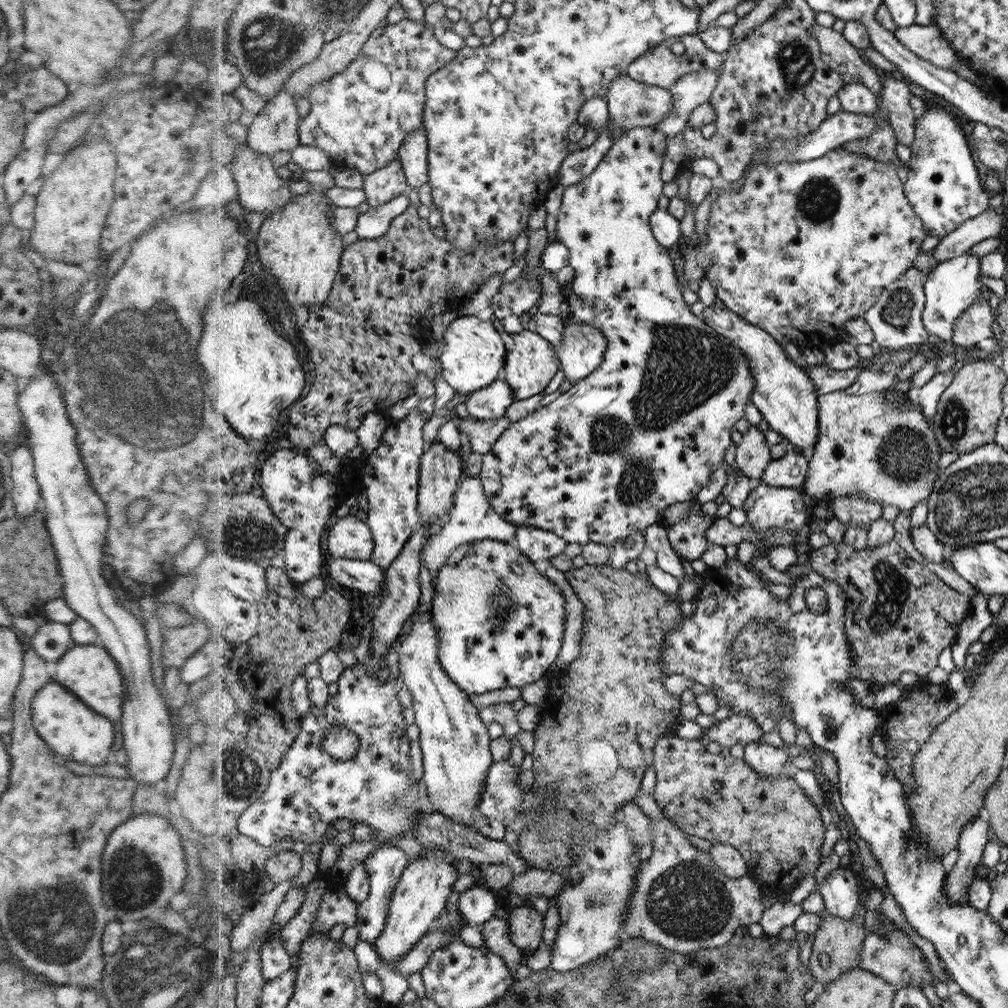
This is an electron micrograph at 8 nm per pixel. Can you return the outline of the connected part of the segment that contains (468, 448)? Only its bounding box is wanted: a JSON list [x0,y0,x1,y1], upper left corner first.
[459,416,511,460]

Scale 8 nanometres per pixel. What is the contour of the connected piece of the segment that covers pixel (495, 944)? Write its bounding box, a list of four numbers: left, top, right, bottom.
[481,917,525,972]

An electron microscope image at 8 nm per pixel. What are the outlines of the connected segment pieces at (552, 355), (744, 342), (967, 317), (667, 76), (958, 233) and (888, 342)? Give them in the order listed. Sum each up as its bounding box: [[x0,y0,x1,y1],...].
[[506,330,558,400],[703,300,820,456],[952,296,993,350],[625,34,724,89],[932,209,1003,268],[863,268,928,350]]

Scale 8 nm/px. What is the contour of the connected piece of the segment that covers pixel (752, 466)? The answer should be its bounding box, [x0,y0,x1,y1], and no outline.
[735,425,773,482]

